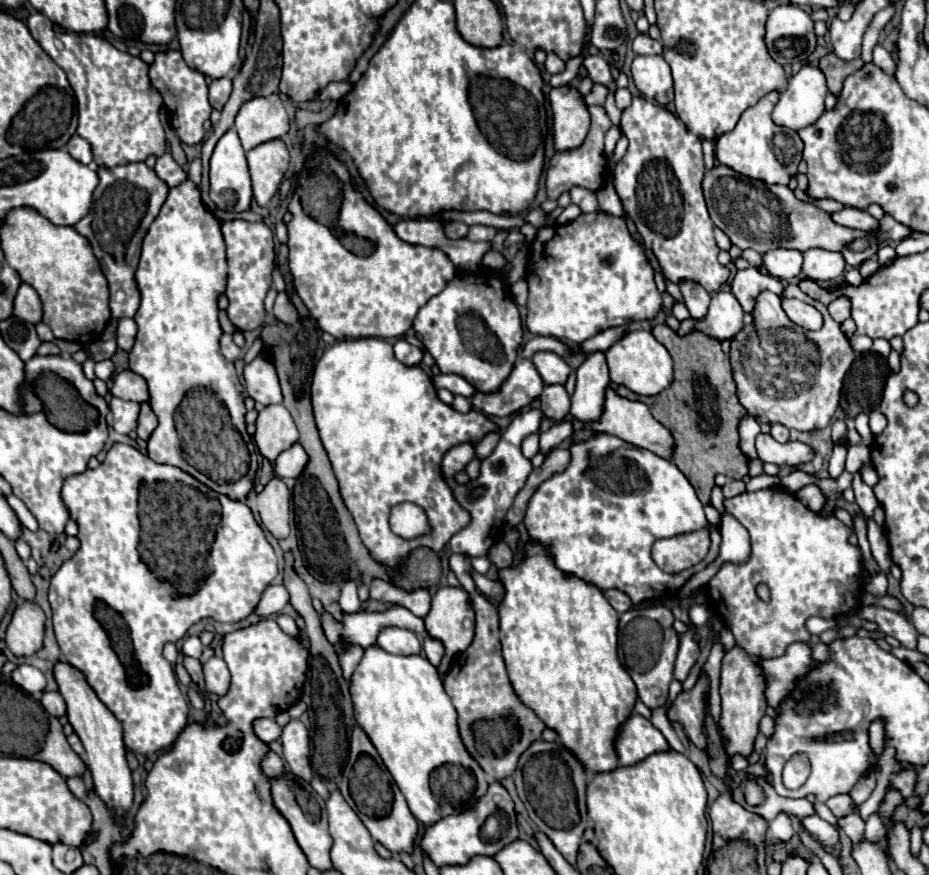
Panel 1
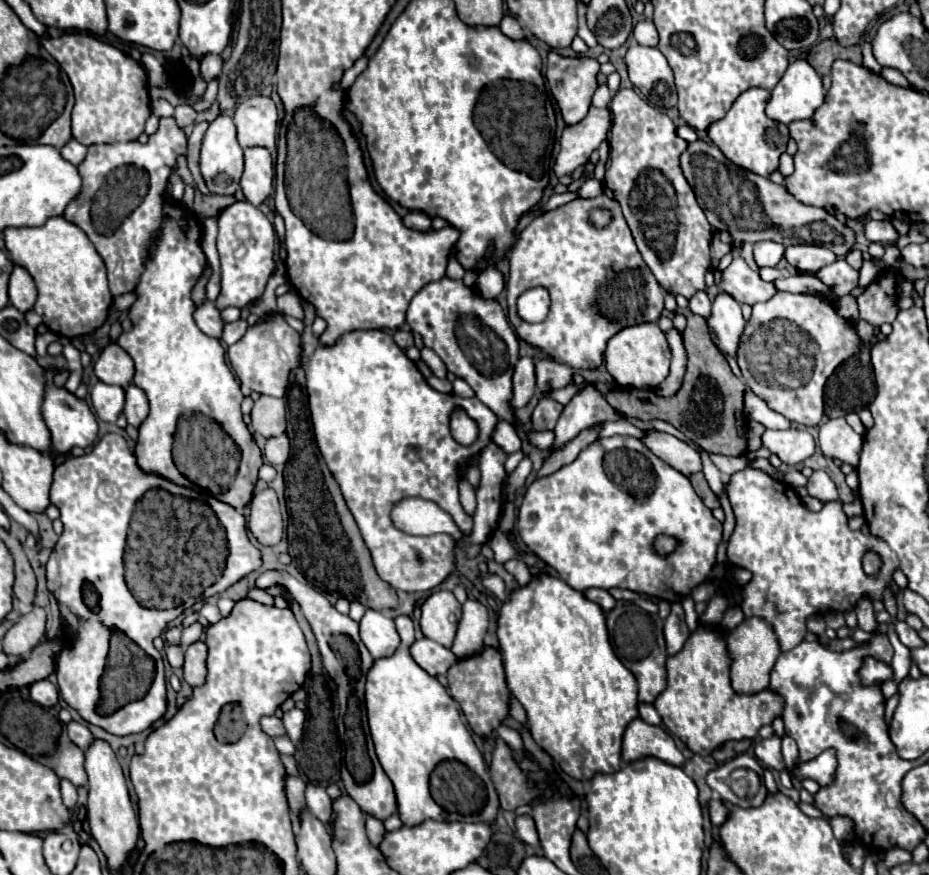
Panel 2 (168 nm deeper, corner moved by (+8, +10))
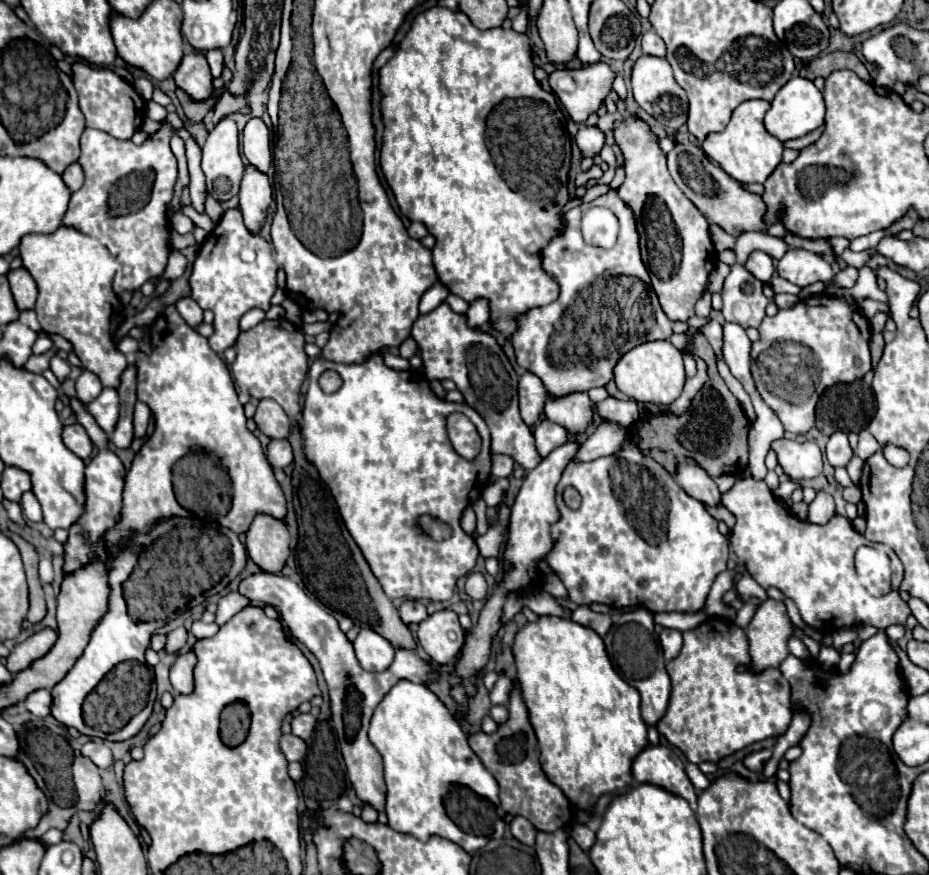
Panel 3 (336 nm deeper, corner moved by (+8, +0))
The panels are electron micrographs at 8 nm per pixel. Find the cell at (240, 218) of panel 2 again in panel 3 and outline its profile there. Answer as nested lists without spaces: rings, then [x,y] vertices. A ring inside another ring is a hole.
[[[226,210],[216,228],[202,242],[190,276],[192,298],[200,308],[214,312],[214,334],[208,338],[214,352],[222,354],[226,348],[234,346],[242,314],[252,308],[270,308],[270,298],[276,290],[276,272],[278,266],[270,242],[246,228],[240,210]]]

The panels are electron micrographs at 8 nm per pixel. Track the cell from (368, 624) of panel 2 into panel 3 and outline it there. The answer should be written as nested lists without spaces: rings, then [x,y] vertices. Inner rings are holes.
[[[372,628],[360,630],[358,638],[354,640],[354,650],[360,666],[364,670],[374,670],[374,672],[386,670],[392,664],[396,652],[394,646]]]

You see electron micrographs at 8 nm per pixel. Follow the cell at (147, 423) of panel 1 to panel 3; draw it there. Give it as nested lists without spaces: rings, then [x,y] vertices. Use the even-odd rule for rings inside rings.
[[[138,402],[134,410],[134,436],[144,438],[148,432],[148,424],[150,424],[150,408],[144,402]]]

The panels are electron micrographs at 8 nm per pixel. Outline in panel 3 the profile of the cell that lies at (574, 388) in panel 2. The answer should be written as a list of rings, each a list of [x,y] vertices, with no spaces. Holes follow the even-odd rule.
[[[608,396],[602,402],[596,402],[594,408],[602,420],[620,424],[622,428],[630,428],[640,416],[638,404],[634,400],[618,400],[614,396]]]

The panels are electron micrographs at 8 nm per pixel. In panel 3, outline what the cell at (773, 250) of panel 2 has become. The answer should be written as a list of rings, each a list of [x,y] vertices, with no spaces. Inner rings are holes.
[[[760,250],[752,252],[744,266],[748,268],[748,272],[752,272],[762,282],[768,282],[770,276],[774,274],[774,260],[772,260],[772,256],[768,256],[766,252],[760,252]]]

